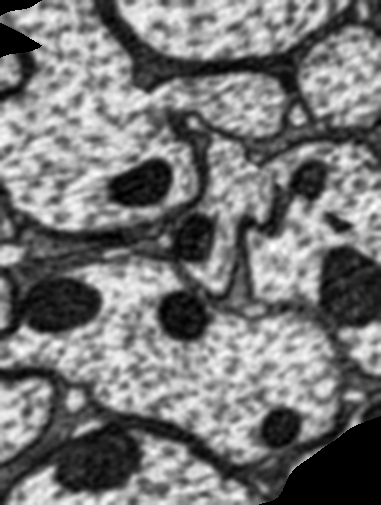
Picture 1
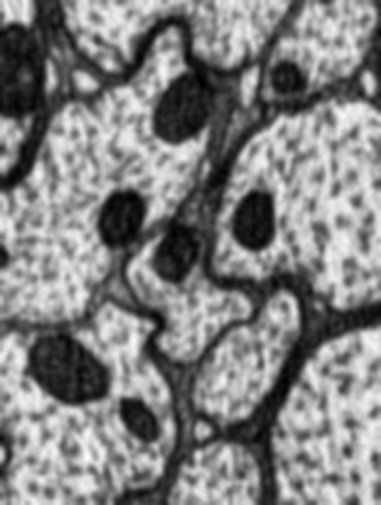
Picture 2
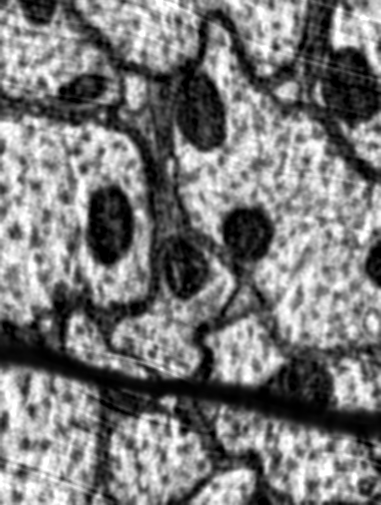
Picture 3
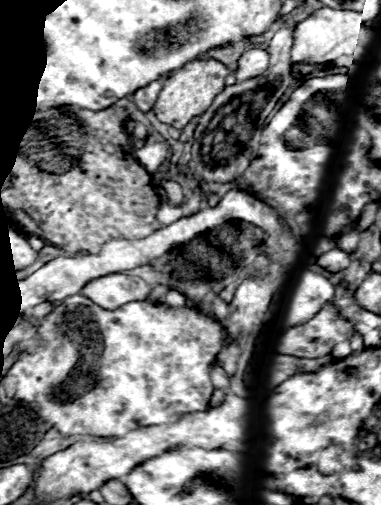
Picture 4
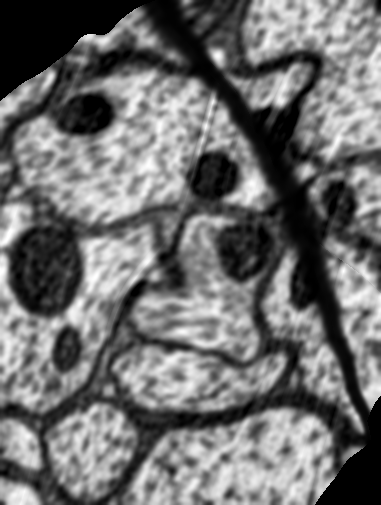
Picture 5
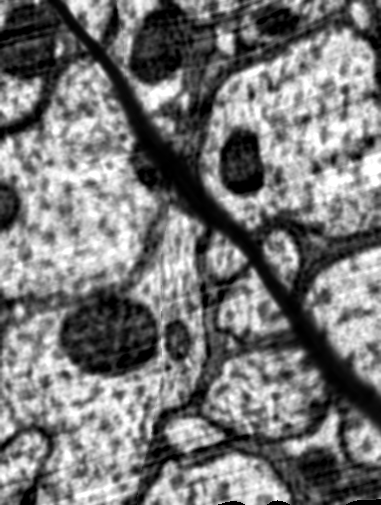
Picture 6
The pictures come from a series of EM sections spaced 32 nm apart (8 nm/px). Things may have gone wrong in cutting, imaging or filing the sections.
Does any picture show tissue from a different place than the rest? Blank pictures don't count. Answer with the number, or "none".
4

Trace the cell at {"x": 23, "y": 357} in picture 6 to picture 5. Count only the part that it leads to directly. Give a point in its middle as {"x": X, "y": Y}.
{"x": 37, "y": 322}

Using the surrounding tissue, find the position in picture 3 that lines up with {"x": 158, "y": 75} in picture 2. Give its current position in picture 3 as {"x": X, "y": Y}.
{"x": 225, "y": 72}

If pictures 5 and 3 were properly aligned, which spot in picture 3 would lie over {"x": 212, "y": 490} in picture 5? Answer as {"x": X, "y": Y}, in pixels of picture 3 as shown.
{"x": 38, "y": 399}

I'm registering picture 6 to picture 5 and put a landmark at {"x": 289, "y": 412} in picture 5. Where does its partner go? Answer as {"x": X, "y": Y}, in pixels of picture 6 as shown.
{"x": 342, "y": 263}

